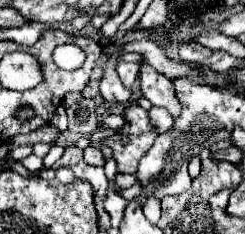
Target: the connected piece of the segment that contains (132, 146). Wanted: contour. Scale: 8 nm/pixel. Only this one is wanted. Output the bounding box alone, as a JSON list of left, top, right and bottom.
[101,105,157,173]

